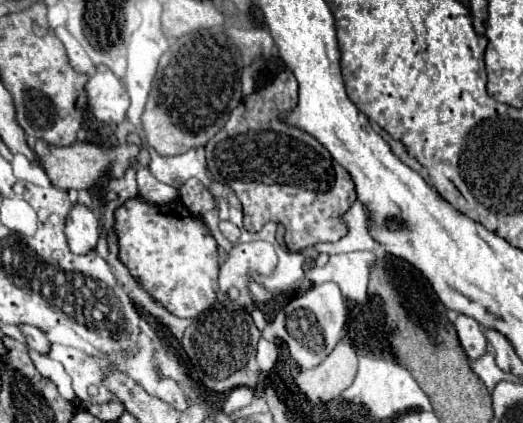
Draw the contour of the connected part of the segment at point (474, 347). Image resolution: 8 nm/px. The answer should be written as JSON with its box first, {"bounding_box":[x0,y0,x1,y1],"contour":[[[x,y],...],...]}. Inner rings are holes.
{"bounding_box":[454,315,488,361],"contour":[[[458,315],[458,319],[454,321],[454,327],[458,331],[460,343],[462,343],[462,347],[464,347],[470,361],[474,361],[476,357],[482,357],[488,351],[486,337],[484,337],[482,327],[476,319],[466,317],[466,315]]]}

